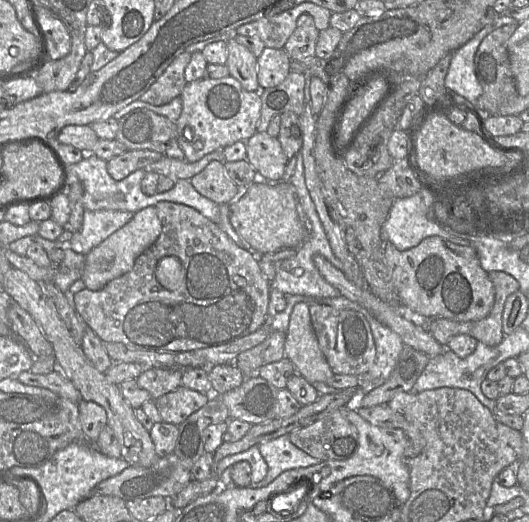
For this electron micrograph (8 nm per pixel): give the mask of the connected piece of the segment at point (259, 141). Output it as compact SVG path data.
M256 132L246 142L247 160L260 175L281 180L288 162L278 138L267 132Z

